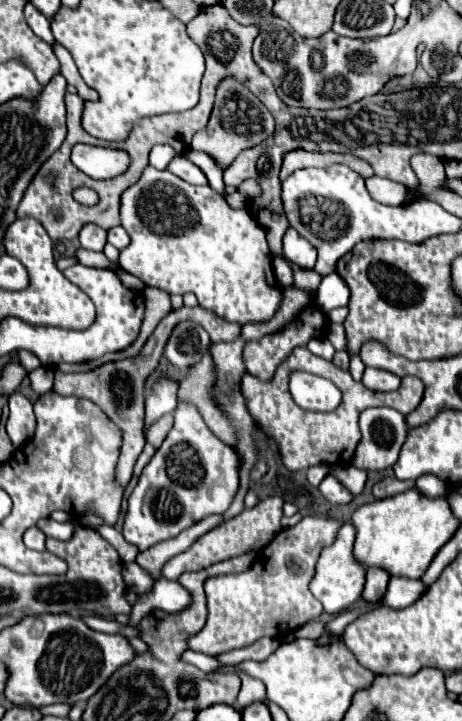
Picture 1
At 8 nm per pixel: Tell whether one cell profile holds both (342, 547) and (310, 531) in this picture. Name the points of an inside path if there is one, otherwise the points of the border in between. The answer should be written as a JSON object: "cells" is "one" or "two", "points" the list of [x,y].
{"cells":"two","points":[[324,612],[322,604],[311,594],[309,586],[314,578],[321,552],[333,544],[337,532],[341,529],[343,523]]}

